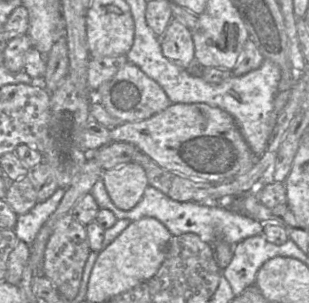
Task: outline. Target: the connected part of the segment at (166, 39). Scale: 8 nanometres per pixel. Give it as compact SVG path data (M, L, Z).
M172 18L160 37L162 54L175 64L187 69L195 58L191 30L177 18Z

